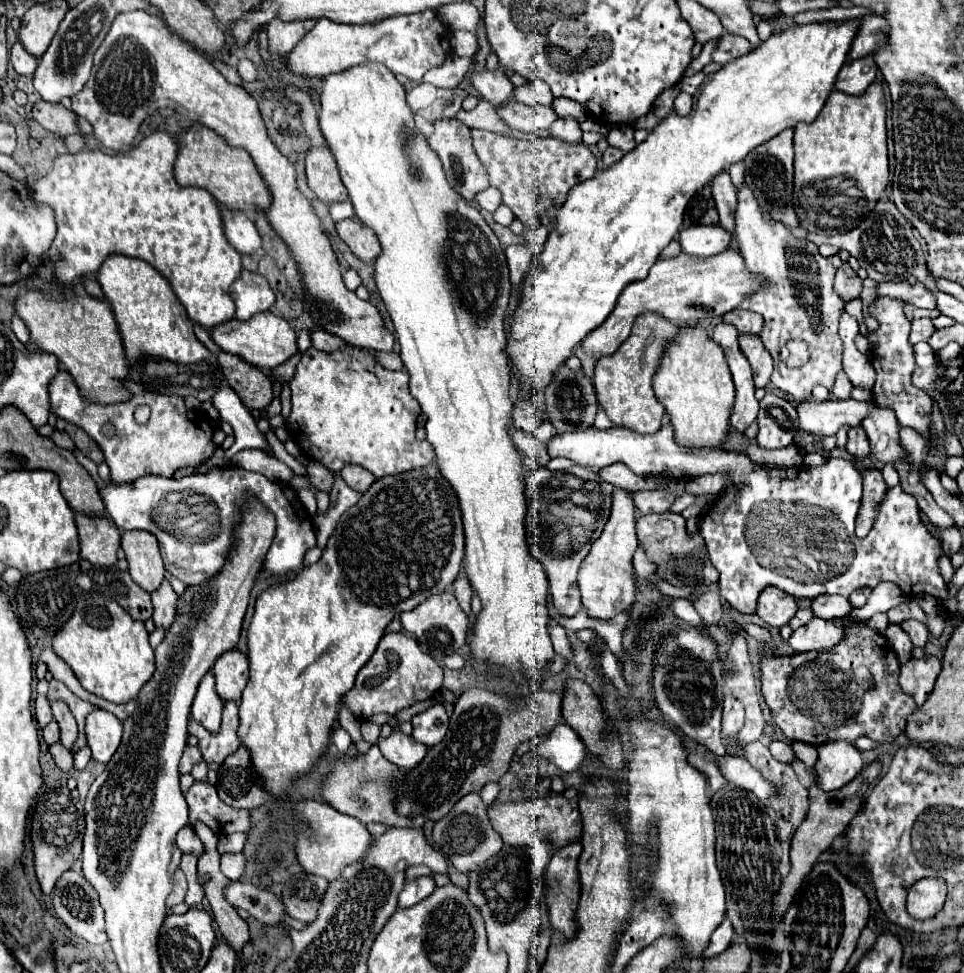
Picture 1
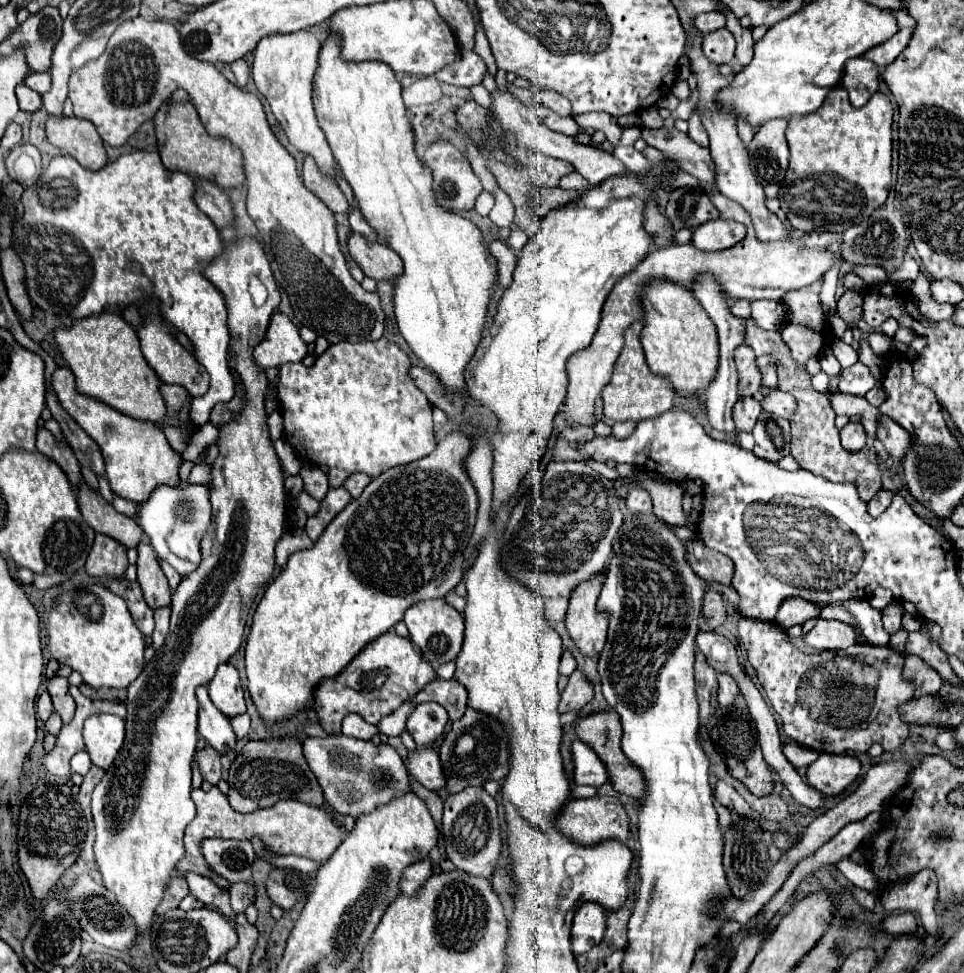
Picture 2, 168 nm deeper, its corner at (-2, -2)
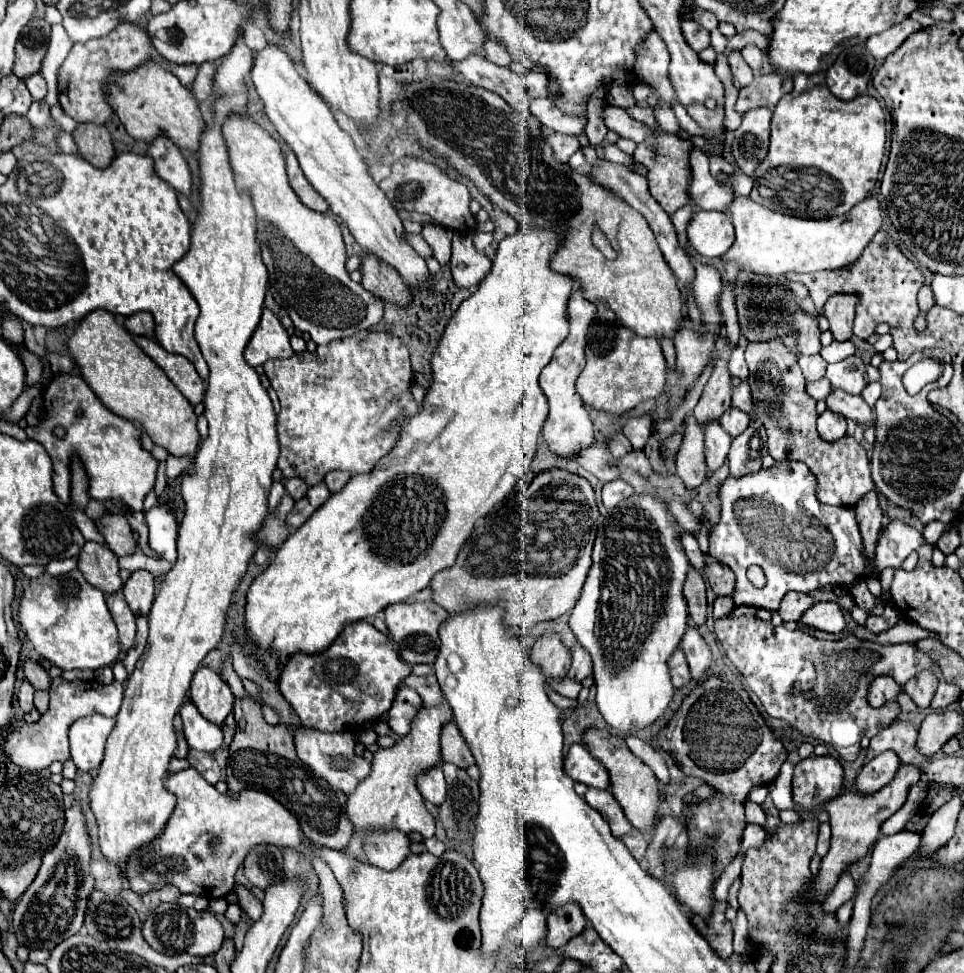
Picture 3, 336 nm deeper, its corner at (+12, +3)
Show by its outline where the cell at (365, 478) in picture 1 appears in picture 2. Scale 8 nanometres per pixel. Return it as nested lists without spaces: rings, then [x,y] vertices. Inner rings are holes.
[[[354,473],[354,475],[350,475],[350,477],[344,481],[344,487],[346,487],[346,491],[352,495],[352,499],[358,499],[358,497],[362,495],[364,487],[366,487],[370,481],[372,481],[372,477],[368,477],[368,475],[364,475],[364,473]]]

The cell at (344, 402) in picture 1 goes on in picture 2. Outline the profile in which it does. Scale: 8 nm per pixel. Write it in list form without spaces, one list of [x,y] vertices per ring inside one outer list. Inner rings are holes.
[[[386,337],[368,343],[340,341],[330,345],[314,365],[284,363],[280,367],[280,401],[284,405],[284,439],[300,455],[314,465],[328,467],[330,487],[340,487],[352,473],[378,477],[386,469],[412,463],[430,455],[436,447],[432,429],[432,405],[410,377],[410,359],[396,343]]]

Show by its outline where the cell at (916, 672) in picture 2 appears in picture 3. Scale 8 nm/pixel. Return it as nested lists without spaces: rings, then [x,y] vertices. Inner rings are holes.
[[[926,672],[926,674],[918,674],[914,678],[910,678],[906,684],[904,684],[904,692],[914,700],[914,704],[918,708],[928,708],[930,706],[930,700],[936,692],[936,676]]]

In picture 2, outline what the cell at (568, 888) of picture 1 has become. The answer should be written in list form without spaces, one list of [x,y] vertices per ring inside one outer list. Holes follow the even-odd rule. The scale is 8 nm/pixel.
[[[584,903],[574,915],[572,935],[570,935],[572,951],[576,955],[590,951],[594,945],[602,941],[604,929],[606,929],[604,909],[598,907],[598,903]]]

